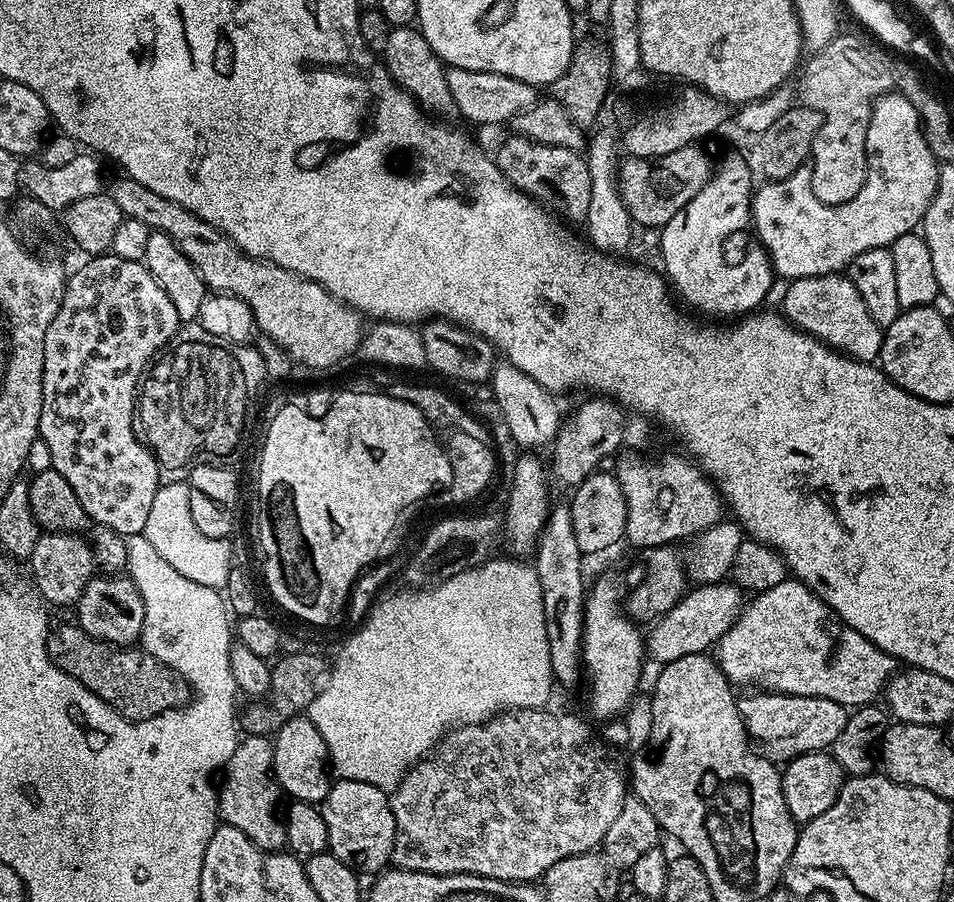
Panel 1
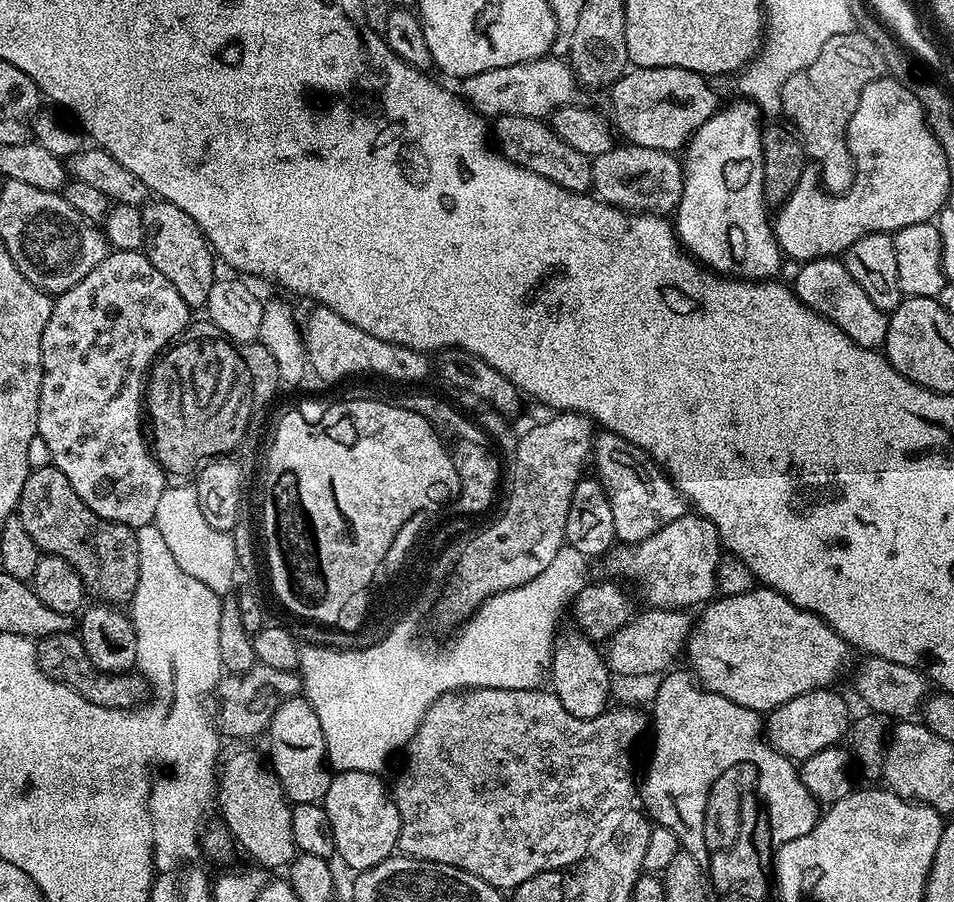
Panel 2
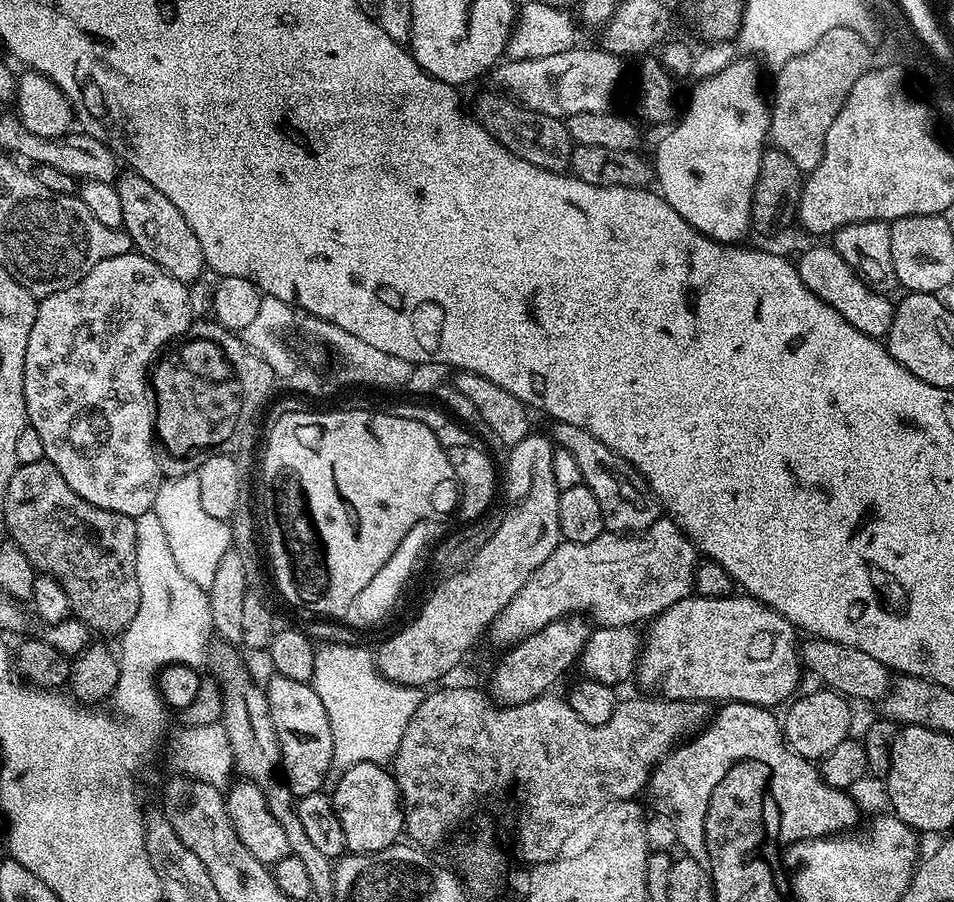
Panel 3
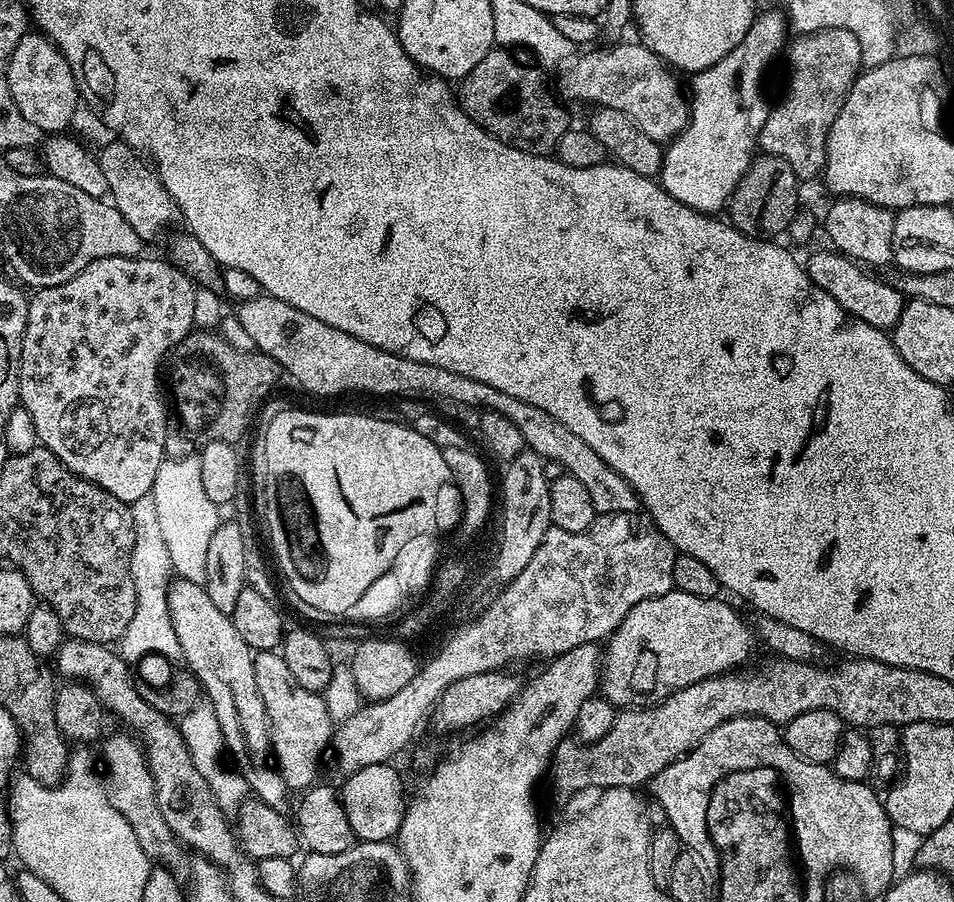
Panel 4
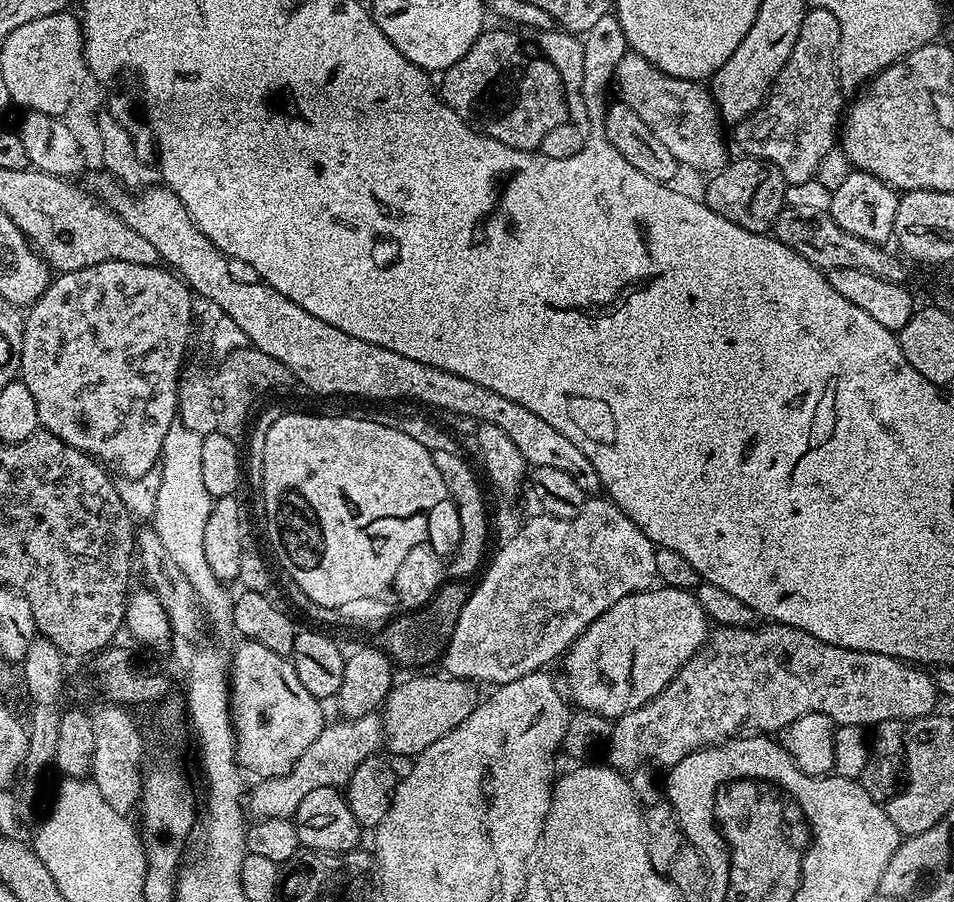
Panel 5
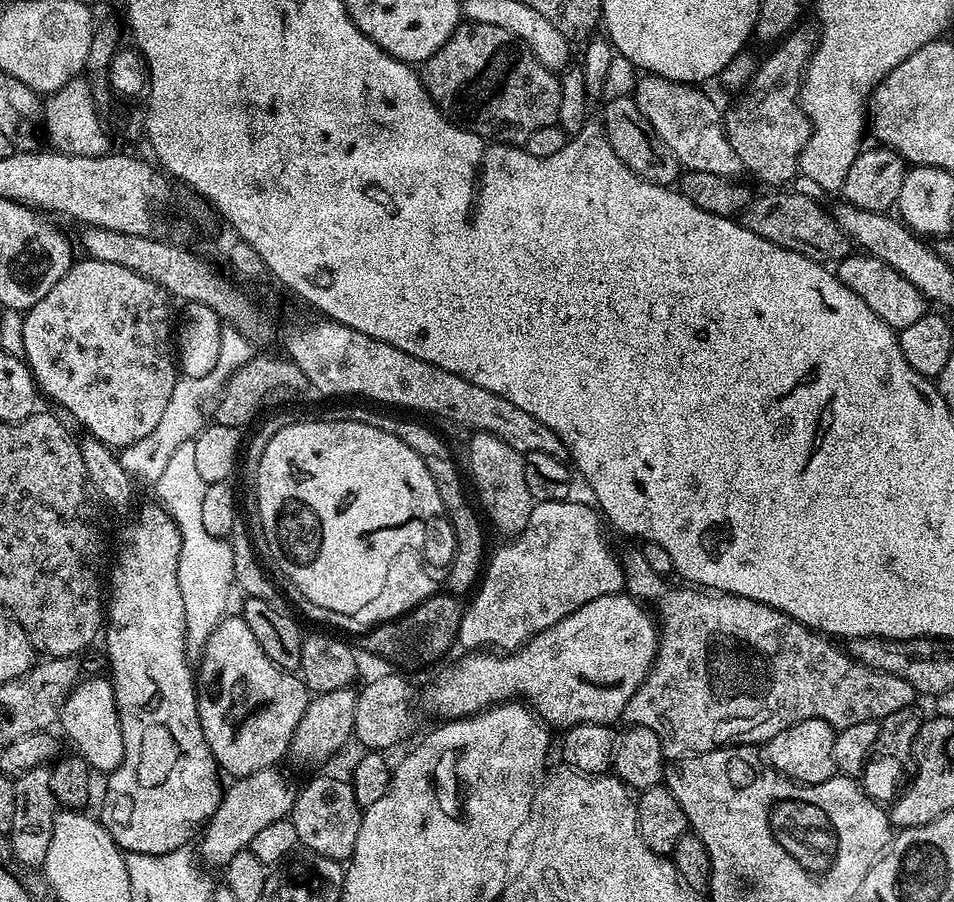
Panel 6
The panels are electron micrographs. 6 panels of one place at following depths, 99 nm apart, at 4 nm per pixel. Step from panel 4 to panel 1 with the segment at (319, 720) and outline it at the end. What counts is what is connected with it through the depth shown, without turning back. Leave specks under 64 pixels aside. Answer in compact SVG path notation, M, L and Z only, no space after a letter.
M296 715L287 720L274 732L272 750L272 774L276 783L292 800L301 800L307 804L319 805L326 798L330 787L330 761L328 747L318 734L318 726L307 715Z

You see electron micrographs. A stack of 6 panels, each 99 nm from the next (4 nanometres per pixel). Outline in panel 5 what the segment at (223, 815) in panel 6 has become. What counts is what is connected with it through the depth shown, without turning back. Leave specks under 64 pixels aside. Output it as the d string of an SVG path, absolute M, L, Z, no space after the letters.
M379 715L359 716L353 720L340 718L337 721L337 724L329 723L324 727L322 734L318 734L318 738L306 746L302 758L294 762L286 775L260 778L253 788L251 785L246 808L251 815L253 812L253 817L283 820L295 817L298 802L302 802L310 790L318 790L318 786L343 789L350 778L354 778L354 770L358 770L366 758L377 755L382 744L382 720Z

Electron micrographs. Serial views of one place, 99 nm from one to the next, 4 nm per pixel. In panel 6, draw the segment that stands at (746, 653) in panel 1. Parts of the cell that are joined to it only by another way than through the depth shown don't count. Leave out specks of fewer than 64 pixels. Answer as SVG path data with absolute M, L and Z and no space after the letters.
M615 592L602 598L594 598L594 602L586 602L586 606L582 606L578 610L574 610L574 614L562 618L562 622L558 622L554 626L542 630L534 639L529 640L527 644L523 644L521 648L517 648L515 652L497 654L492 650L472 650L464 654L464 657L457 664L450 665L425 690L424 708L430 715L440 716L436 718L439 718L441 721L460 720L464 716L473 716L476 712L483 712L486 708L493 708L496 704L521 700L527 702L532 711L553 729L560 728L559 730L567 730L573 728L576 724L607 724L612 726L615 725L615 720L619 721L623 717L626 702L630 702L630 698L634 698L634 694L640 689L641 682L648 677L648 672L651 670L652 664L656 661L656 650L659 646L658 624L654 619L653 613L641 601L637 600L635 596Z

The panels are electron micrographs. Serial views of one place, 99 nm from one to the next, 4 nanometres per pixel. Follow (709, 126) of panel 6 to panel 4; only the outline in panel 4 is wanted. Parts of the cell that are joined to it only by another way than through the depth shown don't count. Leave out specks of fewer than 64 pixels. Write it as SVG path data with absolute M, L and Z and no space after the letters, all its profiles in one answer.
M624 42L613 43L616 44L613 48L604 48L601 52L588 50L585 51L588 52L585 56L577 55L563 69L565 72L560 76L559 99L564 102L585 100L586 103L592 104L591 106L622 110L622 114L629 116L634 122L634 126L638 126L638 130L642 130L642 134L650 134L650 138L661 142L671 142L688 125L690 119L690 100L685 89L683 92L679 82L672 77L674 75L673 69L665 64L658 54L649 50L643 42L620 43Z

